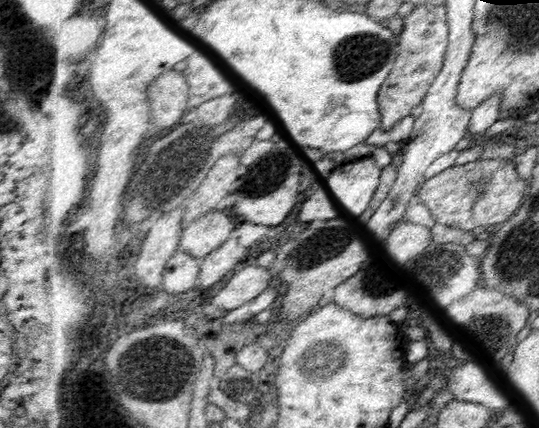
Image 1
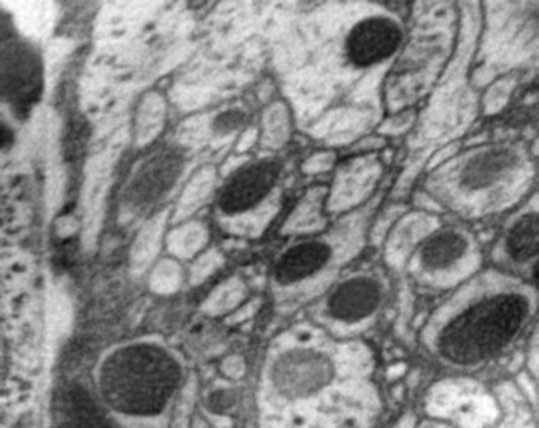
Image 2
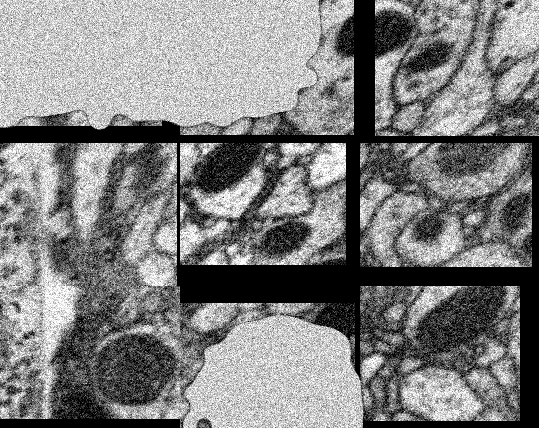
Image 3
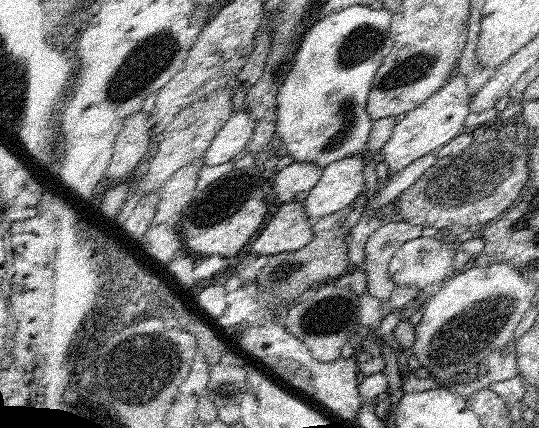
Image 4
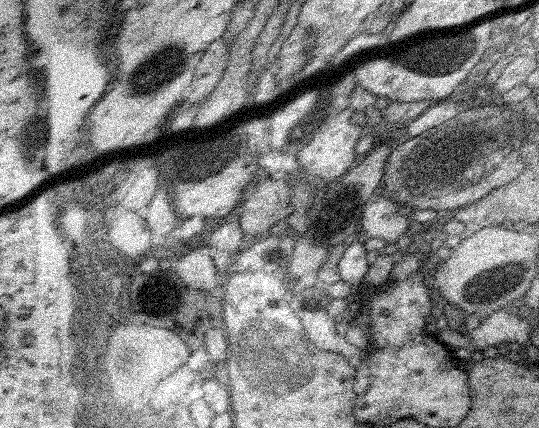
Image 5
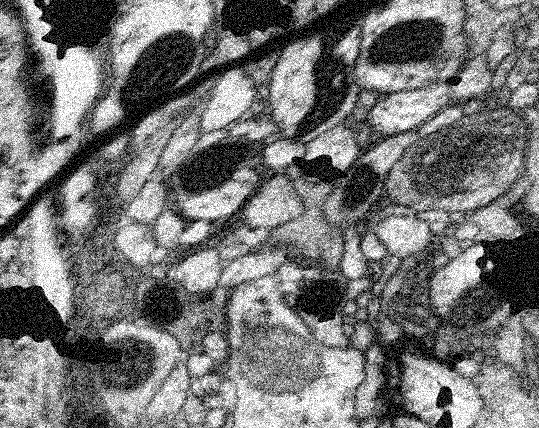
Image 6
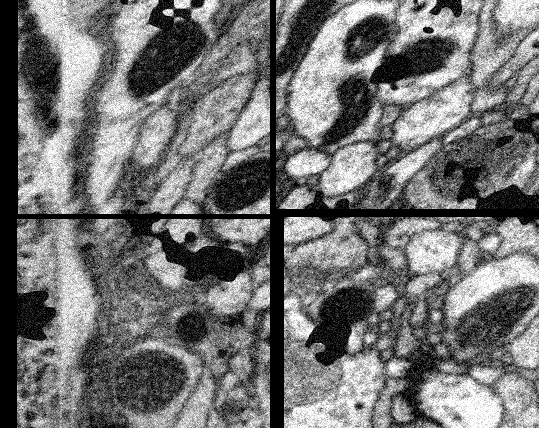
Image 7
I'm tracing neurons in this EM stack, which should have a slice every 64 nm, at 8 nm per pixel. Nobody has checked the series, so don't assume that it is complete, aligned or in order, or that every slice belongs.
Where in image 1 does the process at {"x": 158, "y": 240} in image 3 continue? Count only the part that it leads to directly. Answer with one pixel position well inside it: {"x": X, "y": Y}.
{"x": 205, "y": 235}

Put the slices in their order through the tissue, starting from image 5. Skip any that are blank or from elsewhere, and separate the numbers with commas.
5, 6, 7, 4, 3, 2, 1

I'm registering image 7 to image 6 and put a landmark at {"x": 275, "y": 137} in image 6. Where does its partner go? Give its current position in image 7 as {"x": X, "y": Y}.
{"x": 293, "y": 149}

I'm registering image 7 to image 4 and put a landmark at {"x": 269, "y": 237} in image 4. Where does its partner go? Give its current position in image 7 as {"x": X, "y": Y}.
{"x": 295, "y": 226}

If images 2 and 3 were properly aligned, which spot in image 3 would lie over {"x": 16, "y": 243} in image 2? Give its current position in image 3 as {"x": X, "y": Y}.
{"x": 12, "y": 243}

